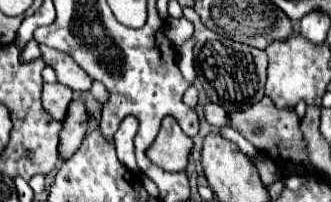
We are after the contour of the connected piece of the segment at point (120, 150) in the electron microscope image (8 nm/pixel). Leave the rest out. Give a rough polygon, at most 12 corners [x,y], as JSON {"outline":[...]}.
{"outline":[[127,116],[115,136],[121,164],[137,172],[138,120]]}

